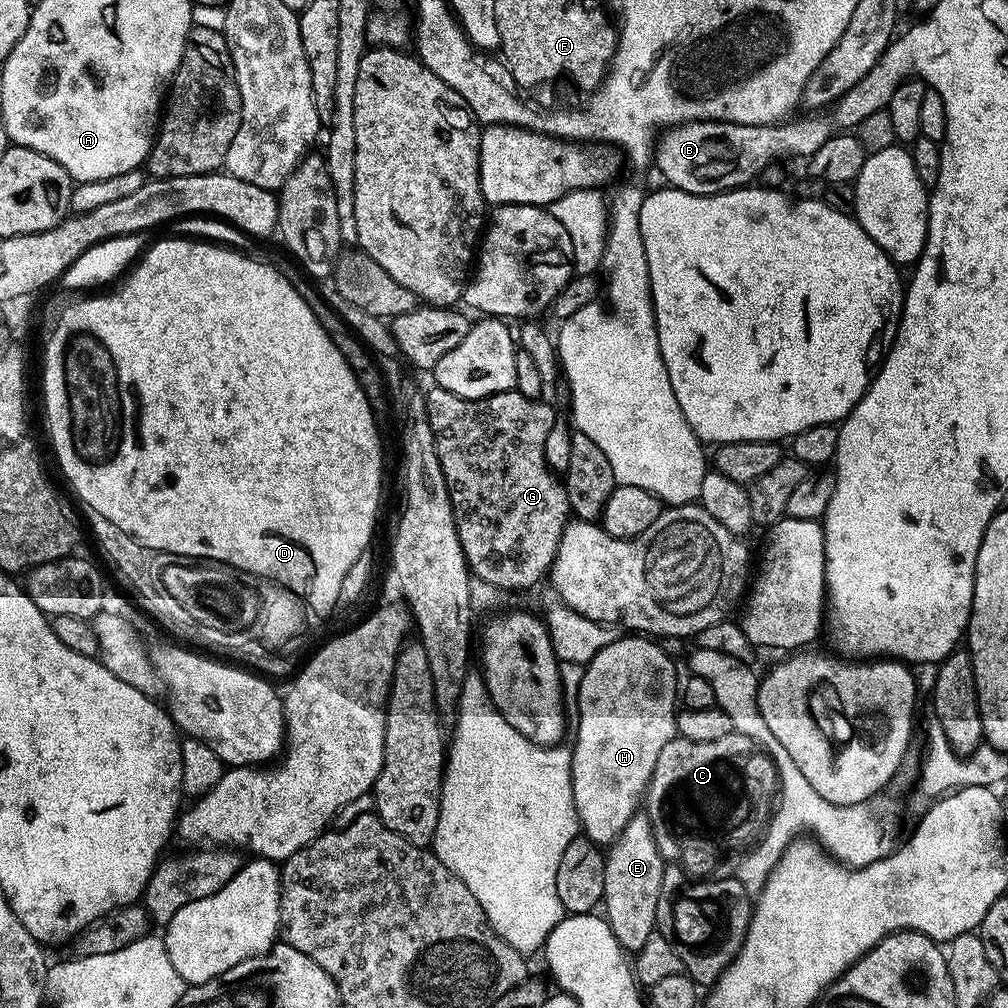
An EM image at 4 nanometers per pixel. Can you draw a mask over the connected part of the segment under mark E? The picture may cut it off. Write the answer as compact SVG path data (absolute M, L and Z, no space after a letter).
M647 815L632 816L630 822L626 822L620 837L613 840L607 849L604 861L602 912L614 938L618 938L625 953L640 952L642 946L646 946L648 939L657 931L655 907L658 906L659 892L663 888L665 867L664 855L658 850Z

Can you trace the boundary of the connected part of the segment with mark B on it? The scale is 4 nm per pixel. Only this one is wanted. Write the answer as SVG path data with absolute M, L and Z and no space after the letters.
M800 116L775 124L735 124L721 120L691 120L689 124L673 124L654 148L654 161L667 183L673 188L713 196L730 188L747 185L763 168L782 156L810 158L834 135L834 124L824 116Z

